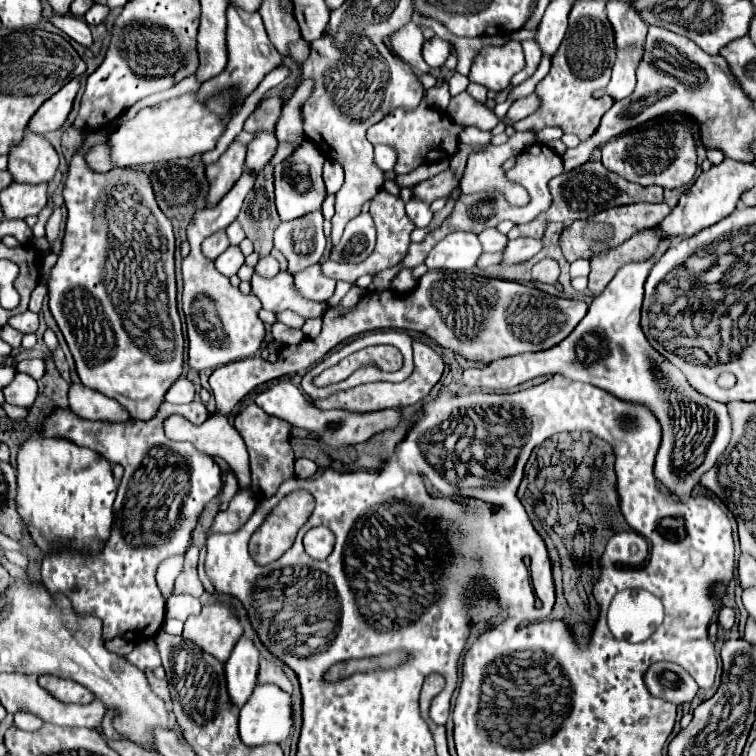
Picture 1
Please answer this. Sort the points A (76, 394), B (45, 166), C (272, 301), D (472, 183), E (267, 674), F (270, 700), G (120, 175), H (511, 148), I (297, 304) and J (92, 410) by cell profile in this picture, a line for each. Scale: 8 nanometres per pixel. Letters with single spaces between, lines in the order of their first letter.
A J
B
C I
D H
E
F
G

